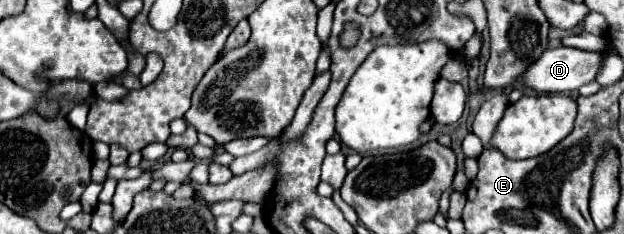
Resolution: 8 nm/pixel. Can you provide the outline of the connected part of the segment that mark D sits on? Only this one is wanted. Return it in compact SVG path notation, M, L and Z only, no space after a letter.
M560 46L554 50L546 50L544 56L540 56L540 60L532 64L532 68L524 74L524 82L528 88L534 88L538 92L570 92L596 80L602 60L604 60L602 52L586 52L578 48Z

